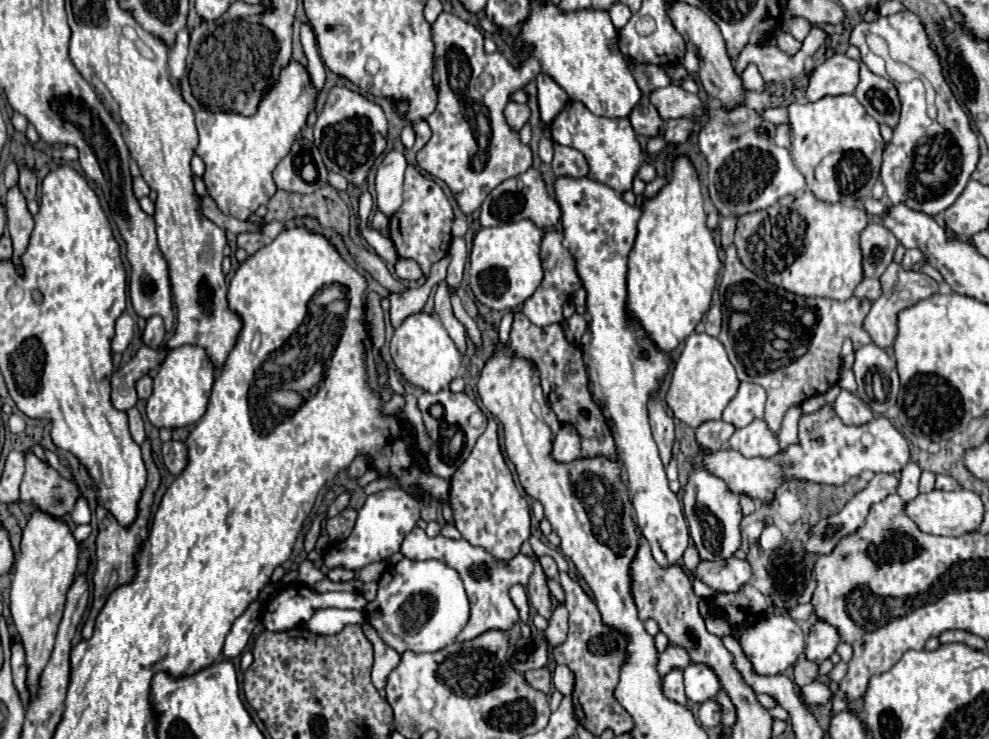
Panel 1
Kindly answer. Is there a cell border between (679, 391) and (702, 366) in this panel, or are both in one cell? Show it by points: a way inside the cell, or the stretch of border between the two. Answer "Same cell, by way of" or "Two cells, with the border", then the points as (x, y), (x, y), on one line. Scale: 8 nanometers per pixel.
Same cell, by way of (695, 383)

